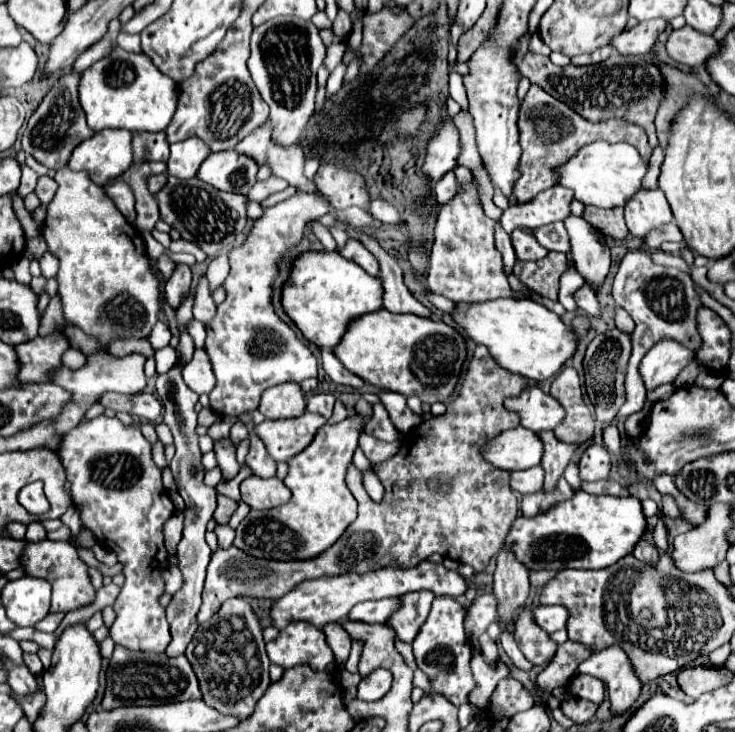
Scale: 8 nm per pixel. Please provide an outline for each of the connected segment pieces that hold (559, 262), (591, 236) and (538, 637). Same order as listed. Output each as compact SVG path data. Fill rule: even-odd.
M552 251L548 257L540 261L526 261L526 263L516 263L514 265L514 275L530 289L536 293L548 297L548 299L558 299L558 281L560 275L566 271L571 263L564 253Z
M576 215L568 217L564 225L570 235L574 265L578 267L578 271L586 281L590 281L600 289L610 273L610 263L612 263L606 237L604 237L604 245L600 245L598 231Z
M522 609L514 621L514 637L528 661L534 665L546 665L554 657L558 645L548 637L544 629L538 627L530 609Z

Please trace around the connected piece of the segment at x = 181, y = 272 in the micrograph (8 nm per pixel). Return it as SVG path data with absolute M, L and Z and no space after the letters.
M178 263L176 269L174 269L174 273L170 275L166 287L164 287L166 289L166 299L168 299L168 303L174 309L178 309L178 305L182 303L184 293L190 291L190 283L192 283L192 271L190 271L190 267Z

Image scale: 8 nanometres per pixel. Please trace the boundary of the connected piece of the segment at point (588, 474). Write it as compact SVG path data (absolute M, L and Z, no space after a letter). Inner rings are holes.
M590 445L580 459L580 477L582 481L600 481L610 475L610 453L602 445Z

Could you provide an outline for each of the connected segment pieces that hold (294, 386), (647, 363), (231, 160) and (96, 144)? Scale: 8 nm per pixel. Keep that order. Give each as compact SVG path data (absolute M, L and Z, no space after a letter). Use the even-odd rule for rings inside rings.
M280 383L264 391L258 411L266 419L300 417L306 411L306 399L298 383Z
M664 337L660 339L642 359L640 373L644 377L646 389L654 389L662 383L674 383L678 373L692 363L694 351L684 343Z
M234 149L224 153L212 153L198 169L196 177L218 191L246 195L256 183L258 165Z
M108 129L104 133L94 133L80 143L76 153L72 153L68 167L72 171L86 171L96 185L104 187L124 175L132 163L132 133Z

